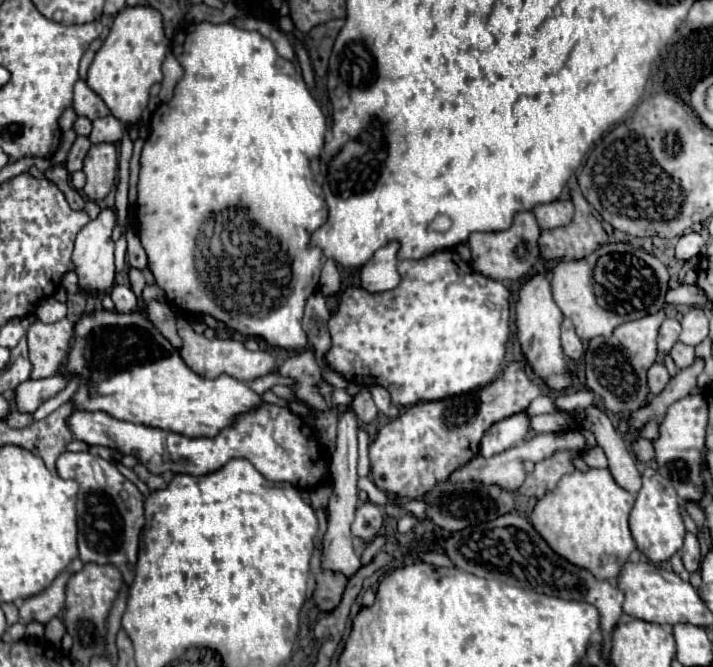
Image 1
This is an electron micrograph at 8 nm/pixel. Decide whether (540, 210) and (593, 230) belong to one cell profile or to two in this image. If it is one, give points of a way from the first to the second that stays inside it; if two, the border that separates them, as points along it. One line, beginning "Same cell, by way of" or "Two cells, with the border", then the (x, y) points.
Two cells, with the border (542, 230), (554, 229), (557, 227), (569, 225), (569, 223), (571, 223), (572, 218), (575, 214), (575, 206), (573, 205), (573, 202), (571, 200)

